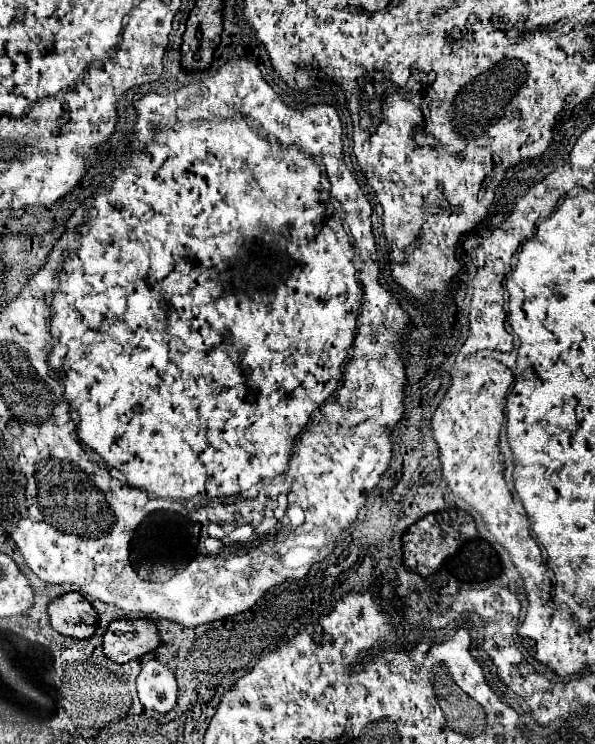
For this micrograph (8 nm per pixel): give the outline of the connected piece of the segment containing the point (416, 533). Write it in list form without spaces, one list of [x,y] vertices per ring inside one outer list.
[[[427,514],[409,526],[401,542],[405,568],[419,576],[433,574],[443,564],[447,554],[455,554],[459,548],[459,540],[447,536],[439,528],[435,514]]]

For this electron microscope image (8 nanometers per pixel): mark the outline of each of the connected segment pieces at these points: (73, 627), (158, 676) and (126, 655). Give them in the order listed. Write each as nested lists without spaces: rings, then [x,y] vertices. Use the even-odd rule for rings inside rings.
[[[67,592],[53,600],[47,608],[51,626],[65,636],[71,638],[89,638],[95,632],[97,626],[97,612],[93,606],[79,594],[79,592]]]
[[[149,660],[137,676],[139,700],[145,708],[155,712],[169,712],[177,700],[175,674],[161,662]]]
[[[151,618],[113,620],[103,636],[103,654],[117,664],[135,660],[157,646],[159,634]]]

